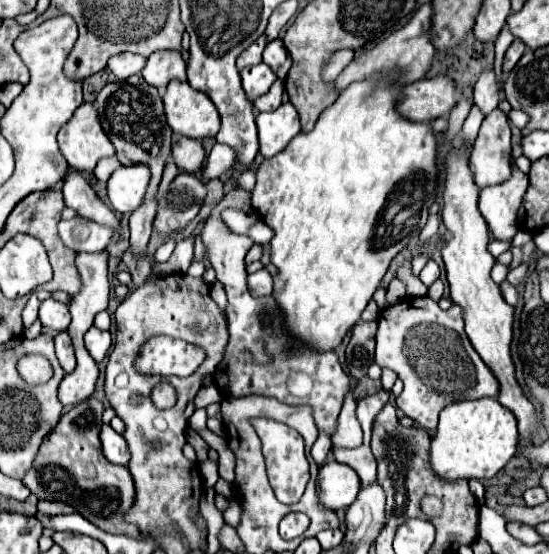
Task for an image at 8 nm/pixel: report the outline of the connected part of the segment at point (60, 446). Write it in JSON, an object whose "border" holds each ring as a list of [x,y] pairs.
{"border":[[[89,398],[87,404],[77,404],[71,412],[63,414],[55,430],[47,434],[39,446],[39,454],[35,456],[31,472],[25,474],[23,484],[39,500],[61,500],[75,506],[81,516],[103,532],[137,538],[139,530],[123,520],[123,514],[131,508],[135,496],[133,478],[125,466],[115,466],[103,458],[99,442],[99,430],[103,426],[101,414],[103,404],[97,398]]]}

